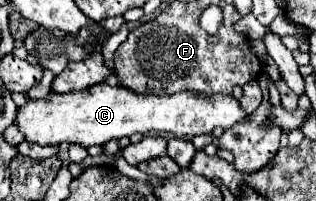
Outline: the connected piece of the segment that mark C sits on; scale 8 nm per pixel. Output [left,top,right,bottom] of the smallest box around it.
[16,83,248,147]

